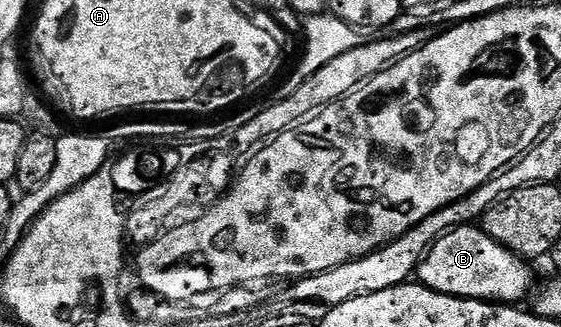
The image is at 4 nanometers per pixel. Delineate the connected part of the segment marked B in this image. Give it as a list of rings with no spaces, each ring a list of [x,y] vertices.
[[[463,225],[460,227],[453,228],[446,232],[445,235],[441,235],[439,239],[437,239],[432,246],[430,246],[429,251],[427,251],[426,256],[423,257],[421,263],[418,264],[418,269],[416,272],[417,282],[424,284],[428,289],[432,289],[436,293],[444,293],[445,295],[455,295],[456,297],[460,297],[461,299],[485,299],[487,301],[493,301],[499,305],[514,305],[519,301],[517,299],[525,300],[527,296],[531,294],[532,288],[535,286],[536,278],[534,279],[534,275],[530,272],[531,264],[527,262],[527,260],[513,255],[508,248],[504,245],[500,245],[496,240],[491,237],[488,232],[483,231],[481,226],[478,225]]]

